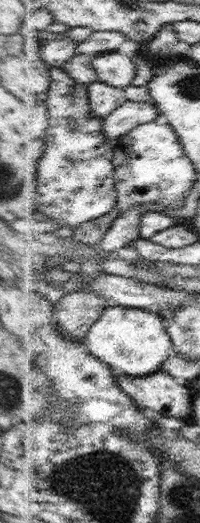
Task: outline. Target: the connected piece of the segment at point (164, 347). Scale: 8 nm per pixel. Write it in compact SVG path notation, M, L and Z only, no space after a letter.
M119 304L105 311L102 319L91 328L85 343L96 357L106 361L114 370L131 376L147 376L161 371L175 347L167 320L161 313Z

